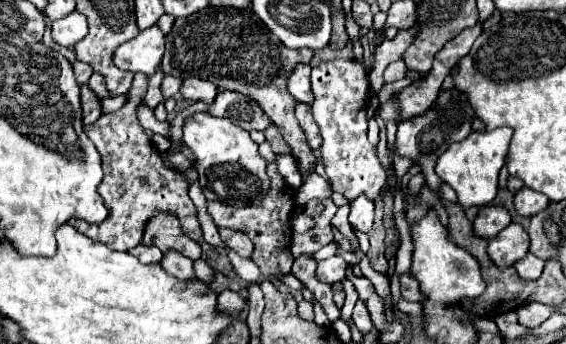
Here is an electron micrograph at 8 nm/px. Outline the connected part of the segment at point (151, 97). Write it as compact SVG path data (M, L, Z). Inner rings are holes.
M158 67L158 71L156 71L154 75L150 75L148 91L146 91L146 97L144 97L144 101L146 101L146 105L148 105L150 109L154 109L158 103L164 101L164 95L162 95L162 89L160 89L162 79L164 79L164 73L162 73L160 67Z

